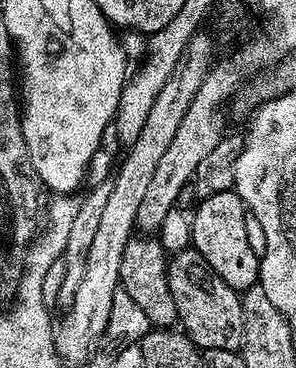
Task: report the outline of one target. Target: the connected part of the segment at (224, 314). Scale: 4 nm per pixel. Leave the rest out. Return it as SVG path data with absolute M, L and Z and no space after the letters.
M195 249L180 250L167 262L167 284L175 300L180 329L202 351L223 348L240 351L243 340L241 294L214 272Z

